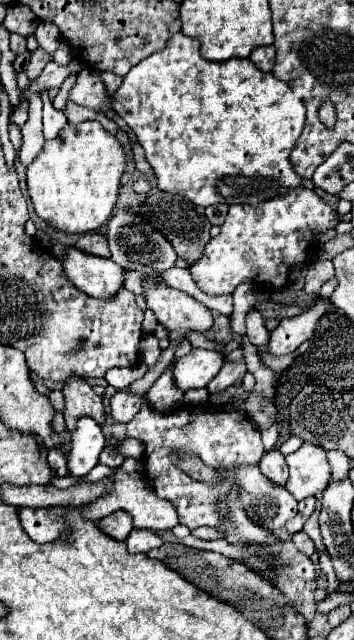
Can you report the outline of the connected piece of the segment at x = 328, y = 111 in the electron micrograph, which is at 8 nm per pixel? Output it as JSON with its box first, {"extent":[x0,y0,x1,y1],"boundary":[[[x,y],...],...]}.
{"extent":[319,102,337,128],"boundary":[[[326,102],[321,106],[319,118],[327,128],[332,128],[335,125],[337,120],[336,112],[335,107],[331,102]]]}

